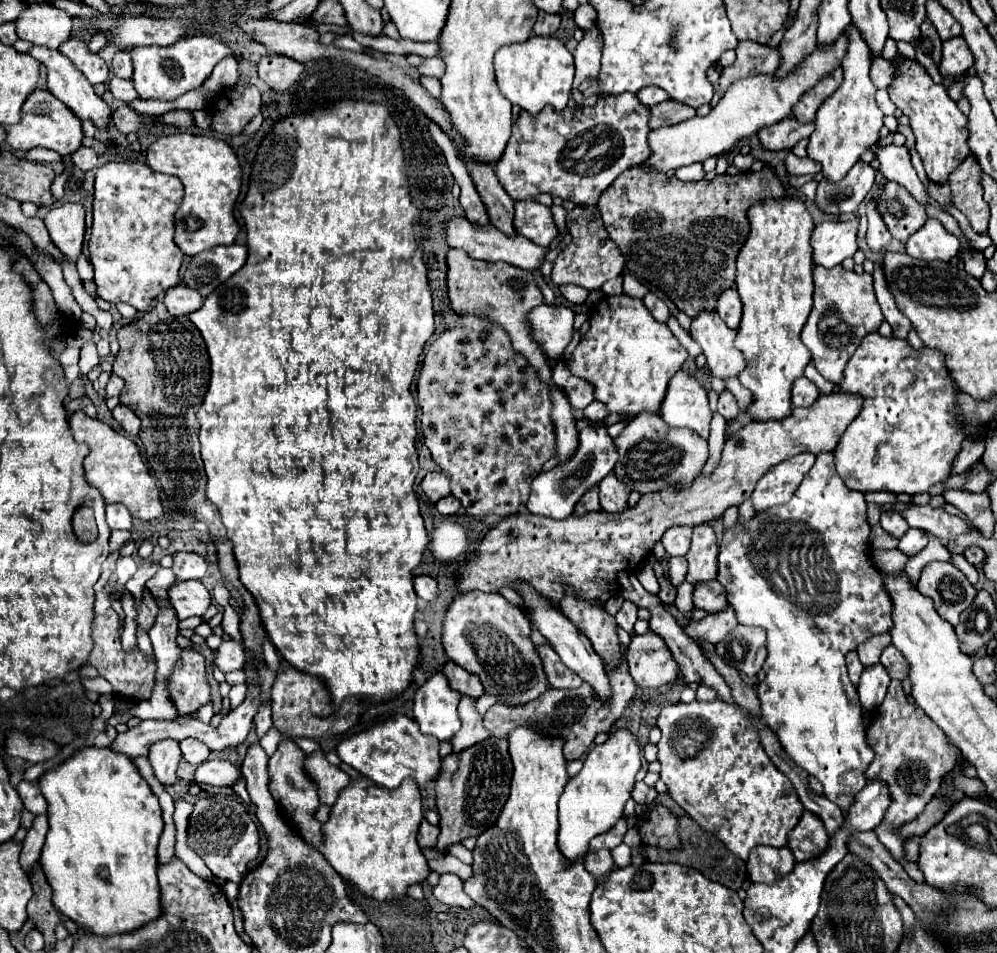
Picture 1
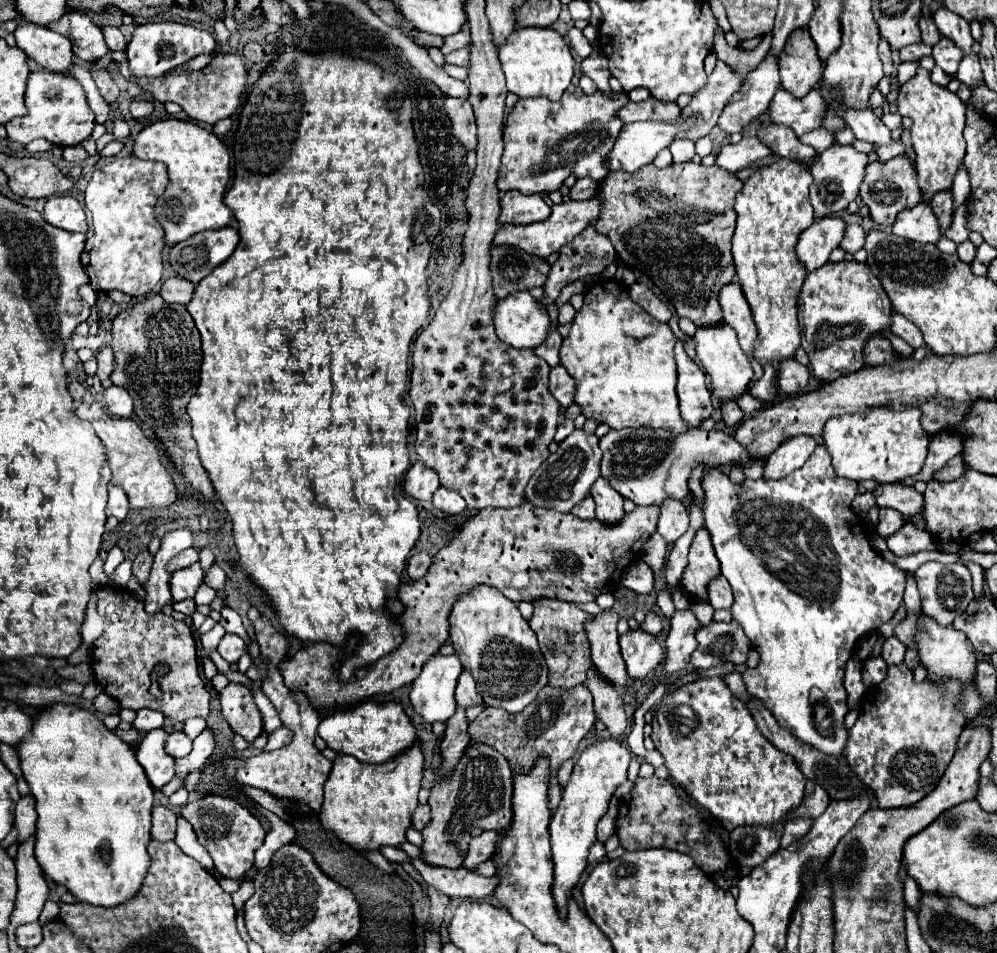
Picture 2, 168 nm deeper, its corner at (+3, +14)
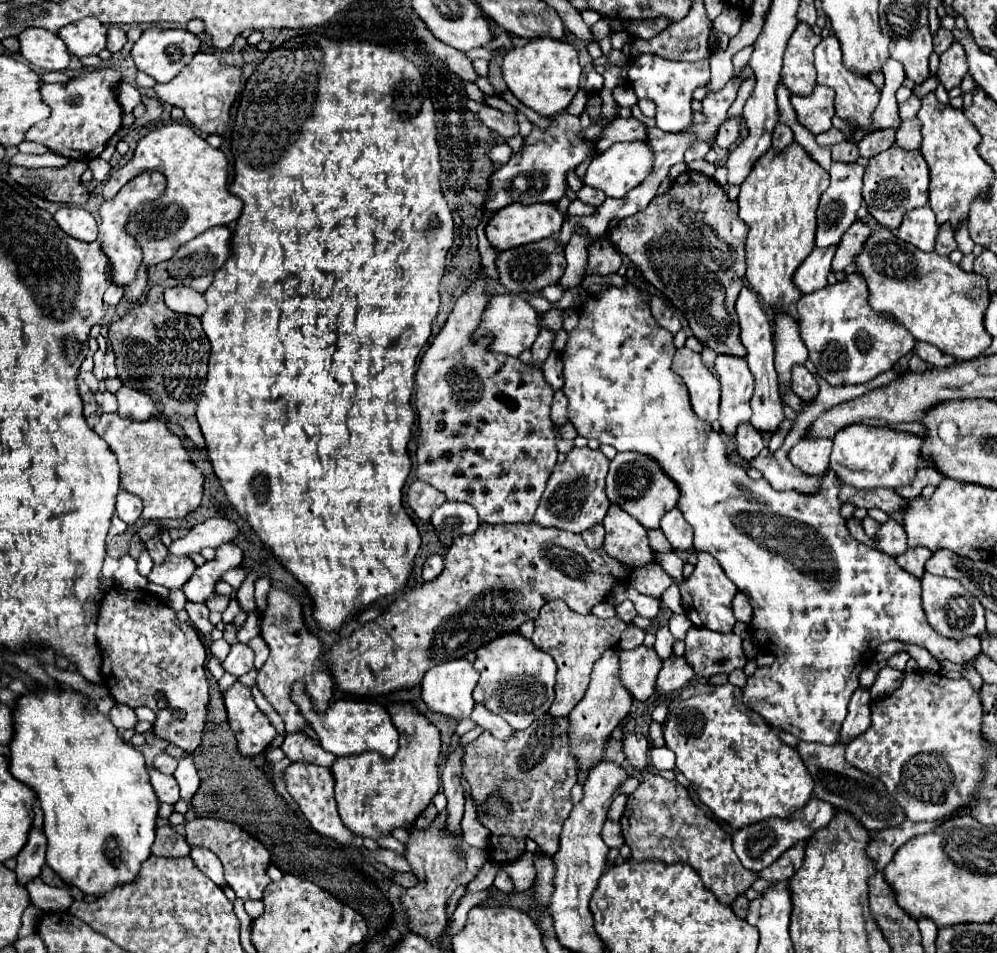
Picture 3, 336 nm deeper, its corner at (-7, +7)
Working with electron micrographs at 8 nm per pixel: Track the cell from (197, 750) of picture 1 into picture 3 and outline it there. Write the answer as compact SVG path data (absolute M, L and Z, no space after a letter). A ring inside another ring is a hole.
M161 753L161 755L155 757L153 767L157 767L157 769L163 771L163 773L173 773L173 771L177 769L177 759L171 757L169 753Z

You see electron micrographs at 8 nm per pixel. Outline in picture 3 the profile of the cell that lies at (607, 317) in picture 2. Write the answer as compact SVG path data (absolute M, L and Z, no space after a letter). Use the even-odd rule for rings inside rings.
M635 285L611 287L591 295L579 309L579 325L569 333L567 347L561 353L569 421L587 439L593 437L599 443L613 445L617 451L639 451L659 461L681 489L677 507L695 531L695 549L709 551L737 589L747 593L753 607L749 631L761 649L775 655L771 667L759 667L747 679L743 689L747 707L799 741L835 745L847 717L847 703L855 687L859 687L859 673L867 665L865 657L872 656L881 643L895 639L915 643L925 647L937 661L947 659L957 665L981 653L977 637L949 639L933 631L921 607L921 581L903 571L891 555L879 553L851 537L847 521L839 513L841 481L833 469L823 473L815 493L799 493L775 491L765 479L753 481L747 477L745 467L727 461L719 433L691 411L687 387L671 369L673 355L673 335L657 325L647 307L647 297ZM805 665L813 665L815 671L803 673Z

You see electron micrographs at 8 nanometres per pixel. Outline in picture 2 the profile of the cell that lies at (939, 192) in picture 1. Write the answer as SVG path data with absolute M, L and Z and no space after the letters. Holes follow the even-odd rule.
M939 192L933 196L931 200L931 208L939 220L939 228L941 234L949 228L951 218L953 218L953 200L951 200L951 192Z

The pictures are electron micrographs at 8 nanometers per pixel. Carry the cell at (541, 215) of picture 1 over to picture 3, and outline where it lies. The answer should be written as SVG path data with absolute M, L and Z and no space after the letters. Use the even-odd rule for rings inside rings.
M511 203L493 213L493 217L485 229L485 235L495 249L505 251L505 249L513 249L519 245L547 239L547 237L557 237L561 231L561 223L563 223L563 215L559 215L555 205L551 205L551 203L539 203L539 205Z

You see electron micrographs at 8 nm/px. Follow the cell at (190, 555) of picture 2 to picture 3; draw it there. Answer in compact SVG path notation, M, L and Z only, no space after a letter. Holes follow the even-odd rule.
M169 555L161 567L153 567L147 579L150 583L163 585L167 589L181 589L189 581L195 569L197 565L193 559Z

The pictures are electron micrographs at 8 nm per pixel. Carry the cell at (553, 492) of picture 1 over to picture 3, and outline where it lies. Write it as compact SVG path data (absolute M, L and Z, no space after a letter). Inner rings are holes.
M589 447L571 449L567 453L567 461L563 465L555 465L533 521L543 527L559 527L563 531L573 533L581 533L593 527L593 523L601 523L611 505L605 493L607 469L609 459L599 449Z

